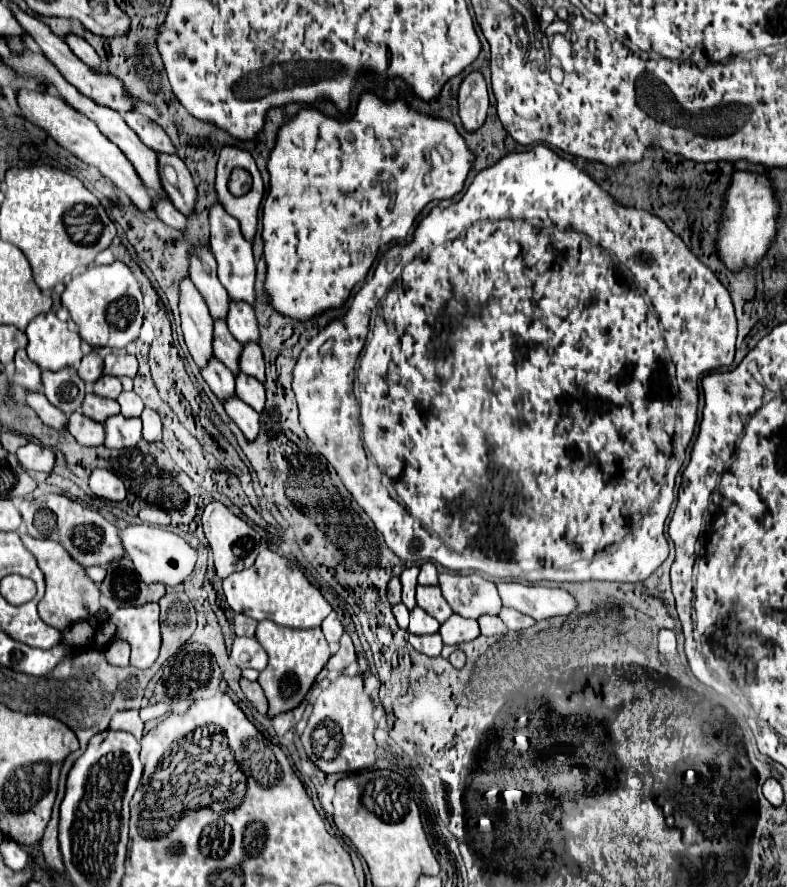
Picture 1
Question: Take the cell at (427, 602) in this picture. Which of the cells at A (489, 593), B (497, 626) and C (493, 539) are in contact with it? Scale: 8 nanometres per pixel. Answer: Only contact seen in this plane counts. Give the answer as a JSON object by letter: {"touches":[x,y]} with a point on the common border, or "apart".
{"A":{"touches":[445,599]},"B":"apart","C":"apart"}

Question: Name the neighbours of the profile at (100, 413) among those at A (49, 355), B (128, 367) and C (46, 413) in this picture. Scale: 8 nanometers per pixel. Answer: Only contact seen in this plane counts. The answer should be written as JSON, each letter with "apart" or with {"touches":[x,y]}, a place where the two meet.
{"A":"apart","B":"apart","C":"apart"}

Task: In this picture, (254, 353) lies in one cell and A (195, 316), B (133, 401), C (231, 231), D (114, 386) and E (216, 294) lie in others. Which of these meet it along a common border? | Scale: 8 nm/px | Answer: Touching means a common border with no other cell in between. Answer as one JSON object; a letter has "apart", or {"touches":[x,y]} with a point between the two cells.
{"A":"apart","B":"apart","C":"apart","D":"apart","E":"apart"}

